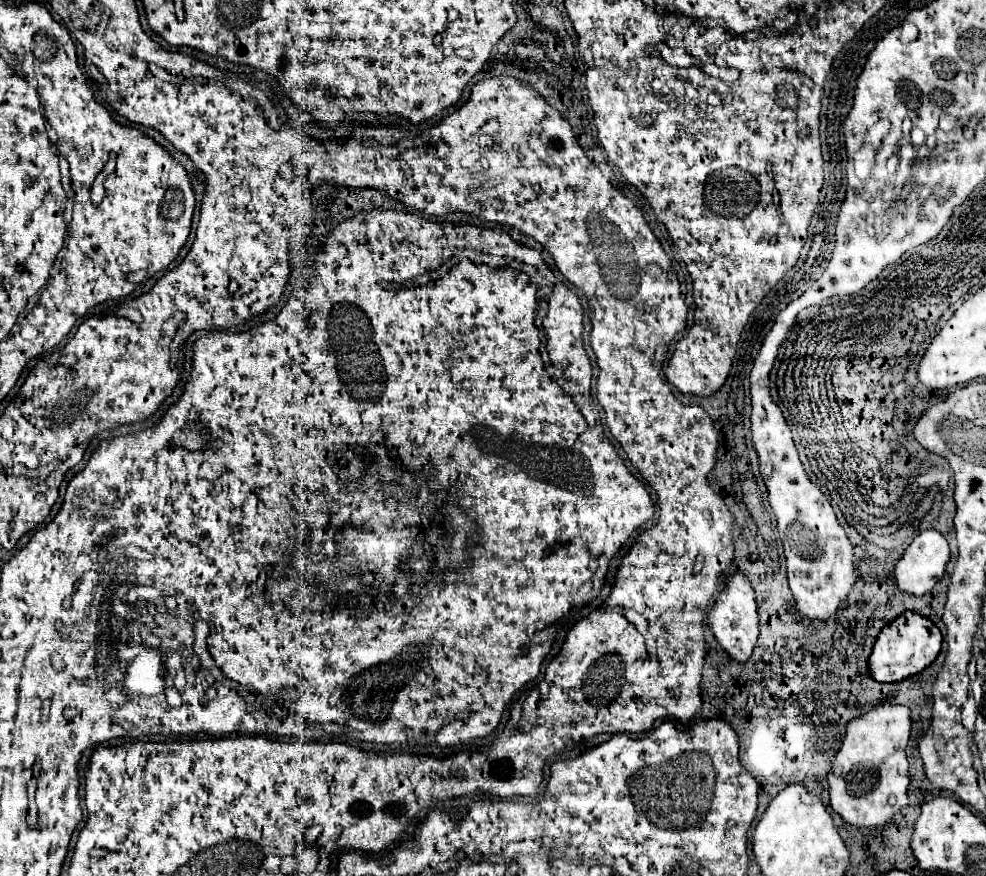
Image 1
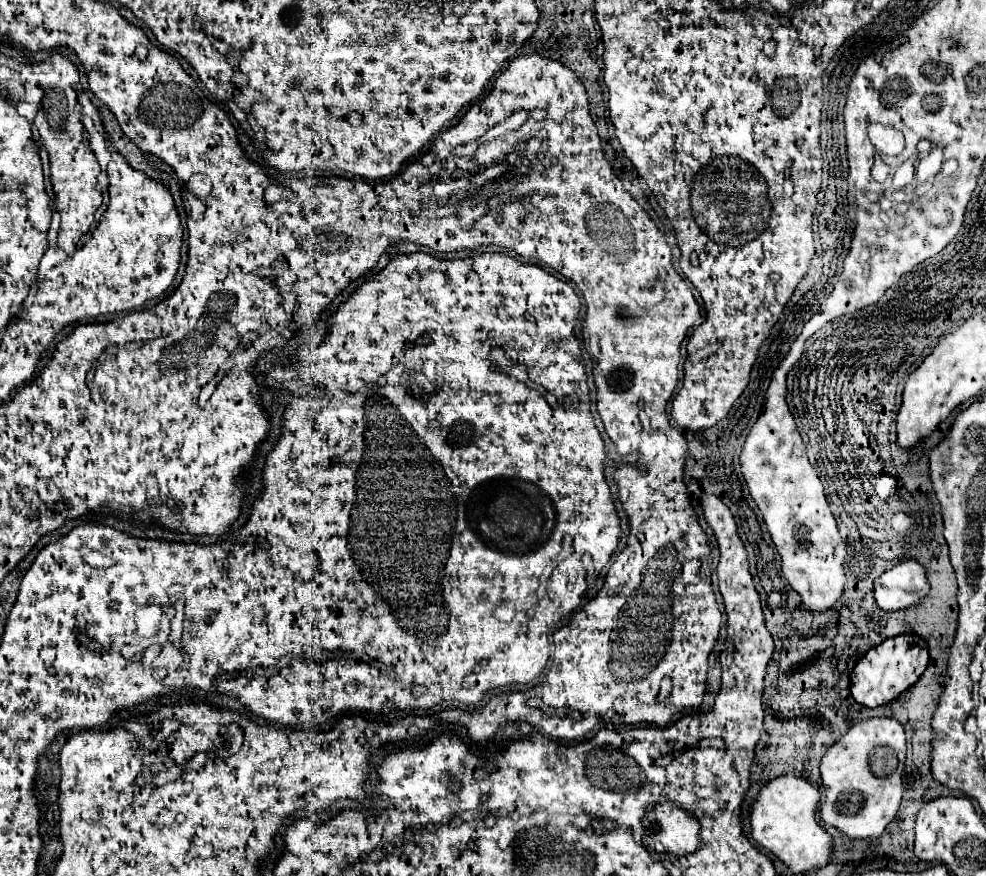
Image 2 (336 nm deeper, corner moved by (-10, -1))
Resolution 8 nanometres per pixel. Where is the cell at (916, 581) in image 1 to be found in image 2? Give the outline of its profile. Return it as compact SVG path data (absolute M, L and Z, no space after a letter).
M904 561L882 573L874 581L876 605L884 611L900 611L912 607L928 593L926 569L916 561Z

